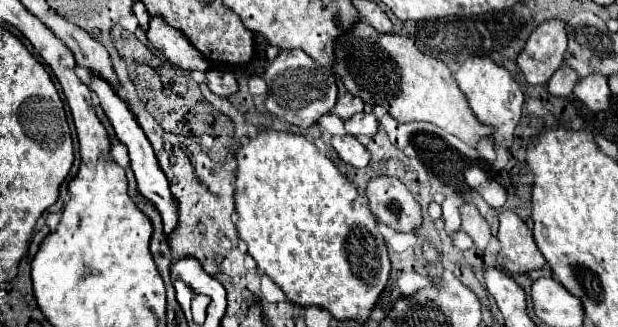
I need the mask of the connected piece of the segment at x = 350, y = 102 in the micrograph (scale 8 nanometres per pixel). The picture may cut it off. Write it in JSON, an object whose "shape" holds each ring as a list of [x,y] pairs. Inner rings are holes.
{"shape":[[[338,81],[338,101],[336,101],[336,107],[332,109],[334,115],[338,115],[342,121],[350,119],[354,113],[362,111],[364,109],[364,103],[360,97],[354,97],[352,93],[346,91],[346,87]]]}

